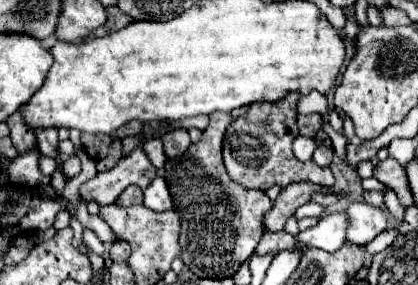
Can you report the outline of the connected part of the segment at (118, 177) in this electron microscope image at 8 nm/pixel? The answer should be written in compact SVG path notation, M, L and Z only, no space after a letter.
M136 148L128 158L122 158L112 170L98 172L92 180L80 186L80 198L84 202L96 202L100 206L114 204L122 190L130 184L146 188L156 178L156 170L142 148Z

